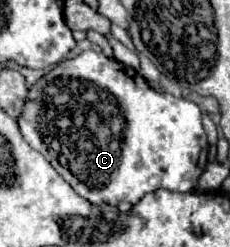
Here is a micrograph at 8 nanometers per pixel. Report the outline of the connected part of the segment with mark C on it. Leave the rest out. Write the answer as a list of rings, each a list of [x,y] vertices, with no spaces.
[[[83,51],[73,59],[61,61],[57,67],[53,67],[49,73],[45,73],[29,89],[29,95],[25,99],[25,105],[23,105],[23,111],[21,111],[19,119],[17,119],[17,123],[19,123],[19,129],[21,129],[23,137],[25,137],[25,141],[53,165],[53,169],[77,191],[77,195],[81,195],[83,199],[87,199],[87,201],[91,201],[95,205],[101,205],[101,203],[119,205],[121,201],[129,201],[129,203],[135,205],[143,195],[147,195],[151,191],[157,191],[157,189],[169,189],[169,191],[177,191],[177,193],[193,191],[197,181],[199,181],[199,177],[201,177],[201,173],[207,167],[209,143],[207,143],[207,137],[205,137],[205,131],[203,131],[203,125],[201,125],[201,109],[195,103],[191,103],[191,101],[187,101],[183,97],[177,99],[171,93],[153,91],[137,71],[133,71],[131,67],[121,65],[115,59],[105,57],[101,51]]]

